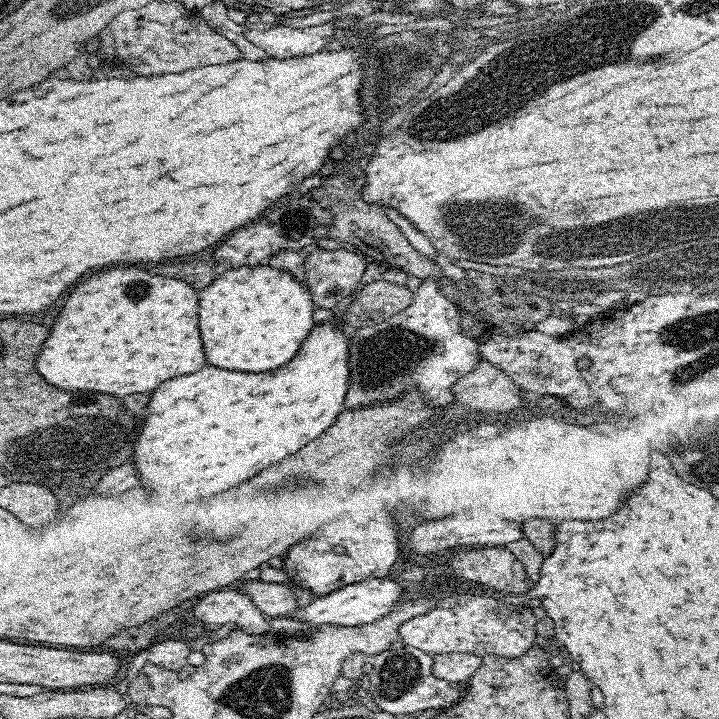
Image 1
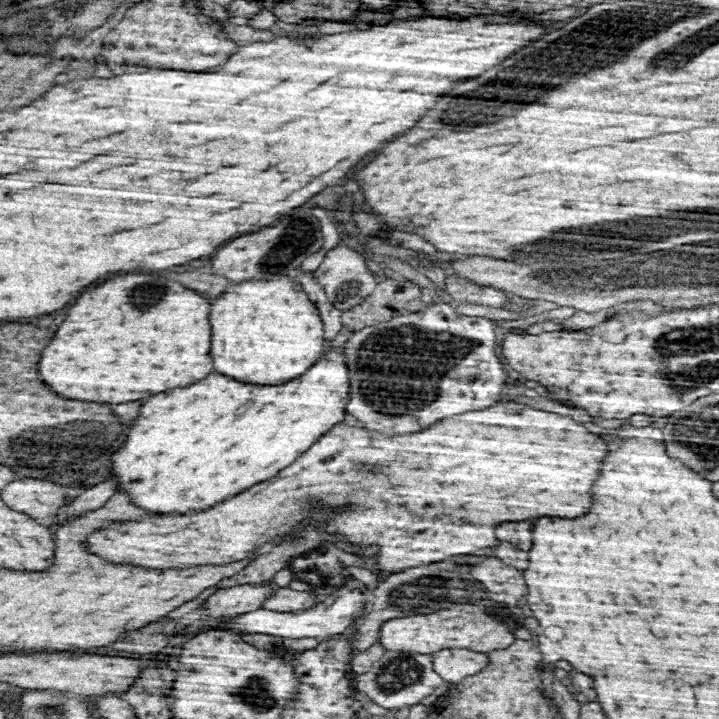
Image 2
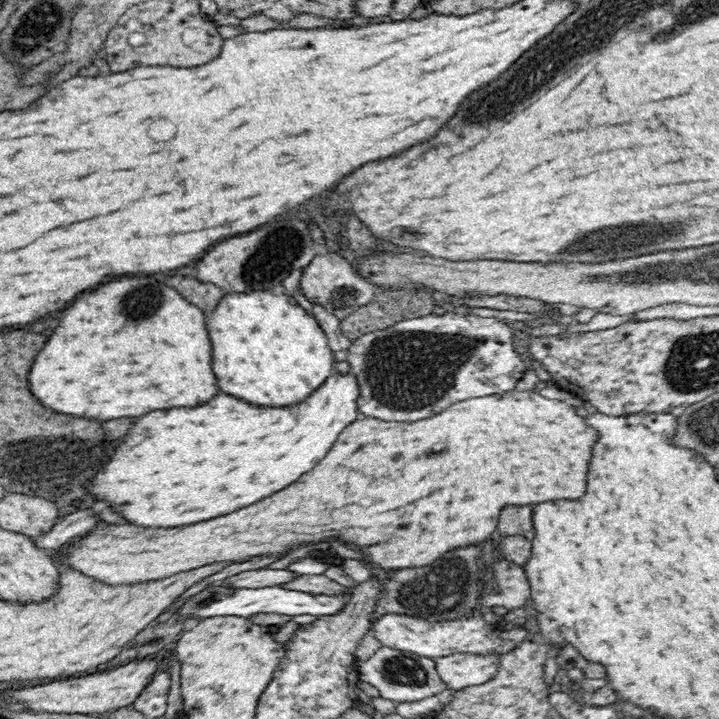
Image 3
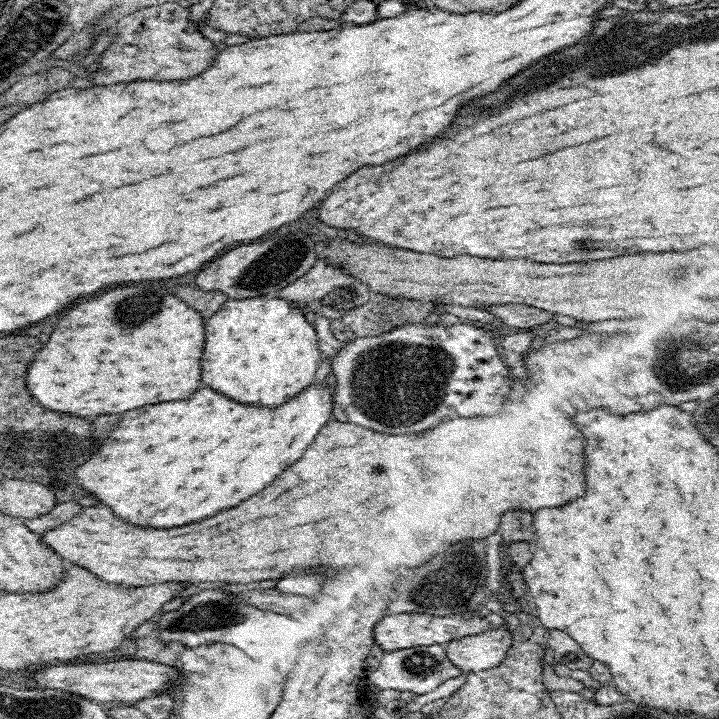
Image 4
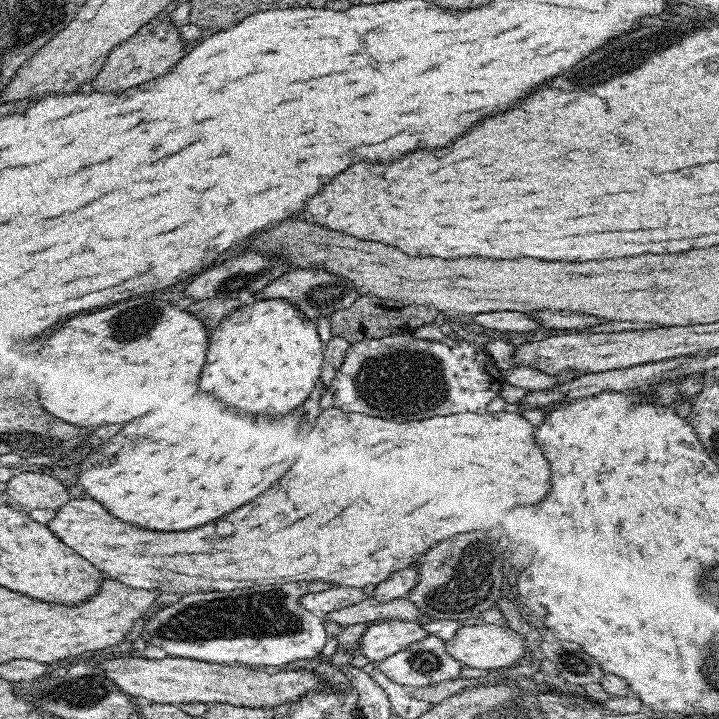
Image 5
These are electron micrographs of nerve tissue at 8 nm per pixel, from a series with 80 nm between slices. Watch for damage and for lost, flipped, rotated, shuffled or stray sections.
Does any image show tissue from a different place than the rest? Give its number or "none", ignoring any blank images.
none

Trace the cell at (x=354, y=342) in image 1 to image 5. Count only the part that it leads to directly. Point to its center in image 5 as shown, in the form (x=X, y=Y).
(x=397, y=378)

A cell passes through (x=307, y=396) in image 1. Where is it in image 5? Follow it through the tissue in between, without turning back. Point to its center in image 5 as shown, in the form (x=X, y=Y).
(x=174, y=469)

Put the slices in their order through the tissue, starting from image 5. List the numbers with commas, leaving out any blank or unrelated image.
5, 4, 3, 2, 1

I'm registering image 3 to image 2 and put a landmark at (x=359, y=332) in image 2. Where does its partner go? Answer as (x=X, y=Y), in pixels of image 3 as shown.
(x=363, y=336)

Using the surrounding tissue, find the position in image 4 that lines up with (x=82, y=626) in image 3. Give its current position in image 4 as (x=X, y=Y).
(x=76, y=611)

